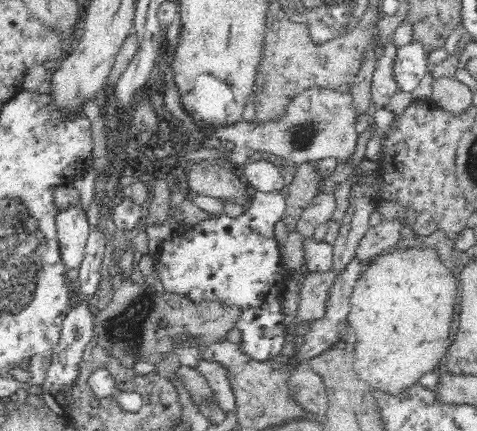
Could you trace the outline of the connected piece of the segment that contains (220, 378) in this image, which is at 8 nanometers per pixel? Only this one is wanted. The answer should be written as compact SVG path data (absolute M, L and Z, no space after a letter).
M199 351L200 358L198 370L208 379L215 394L215 400L219 402L219 408L228 413L236 409L235 394L228 378L227 368L219 362L204 360L202 352Z

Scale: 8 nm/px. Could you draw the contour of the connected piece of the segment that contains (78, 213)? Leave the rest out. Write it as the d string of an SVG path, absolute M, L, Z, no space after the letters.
M80 202L57 214L58 250L64 268L79 268L85 255L85 246L92 227Z

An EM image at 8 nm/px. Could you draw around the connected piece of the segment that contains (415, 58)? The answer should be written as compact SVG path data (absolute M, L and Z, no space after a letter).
M412 41L406 46L397 48L392 75L398 89L412 93L417 88L427 73L427 54L422 43L418 41Z

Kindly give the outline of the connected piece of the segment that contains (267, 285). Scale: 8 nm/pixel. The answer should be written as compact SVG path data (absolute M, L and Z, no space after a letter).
M280 189L270 192L256 191L249 209L238 217L218 214L206 218L188 229L182 226L159 248L156 258L156 273L163 289L168 293L188 295L193 303L204 300L222 300L226 305L242 309L237 328L241 332L241 348L250 359L266 360L280 355L286 338L285 312L282 296L288 277L284 268L278 243L274 239L274 224L285 214L287 197Z

